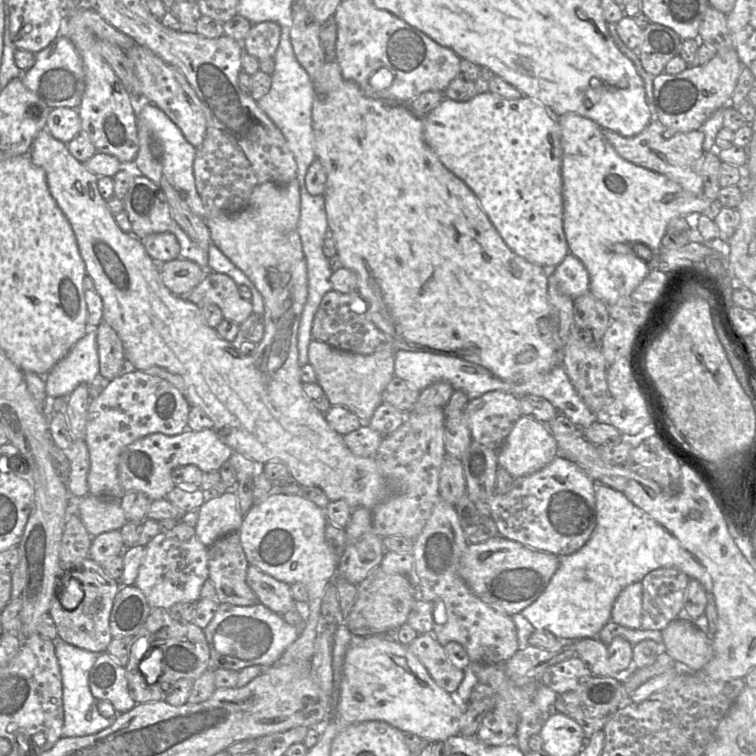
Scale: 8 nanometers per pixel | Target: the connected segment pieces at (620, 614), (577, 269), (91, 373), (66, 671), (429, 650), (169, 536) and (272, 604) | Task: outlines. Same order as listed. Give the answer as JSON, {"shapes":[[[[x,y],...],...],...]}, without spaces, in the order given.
{"shapes":[[[[635,582],[624,588],[613,604],[611,621],[626,628],[641,629],[642,594],[641,582]]],[[[570,252],[560,264],[549,269],[549,274],[554,277],[559,291],[573,299],[589,291],[589,274],[583,263]]],[[[88,325],[86,334],[69,353],[45,375],[46,394],[57,398],[69,395],[80,383],[90,384],[99,374],[98,326]]],[[[57,637],[54,642],[62,679],[62,700],[64,710],[64,725],[62,737],[77,737],[96,734],[111,726],[115,717],[105,718],[97,709],[97,700],[89,688],[90,670],[101,653],[87,651],[70,645]]],[[[418,634],[408,645],[426,667],[436,684],[449,694],[455,694],[464,679],[464,670],[455,667],[434,634]]],[[[179,521],[172,530],[160,532],[145,546],[145,555],[134,586],[144,593],[152,609],[170,609],[179,602],[198,602],[202,599],[200,596],[202,586],[208,577],[208,548],[198,539],[195,527]]],[[[249,565],[246,580],[258,597],[259,603],[275,613],[284,615],[296,606],[290,584],[274,578],[258,567]]]]}

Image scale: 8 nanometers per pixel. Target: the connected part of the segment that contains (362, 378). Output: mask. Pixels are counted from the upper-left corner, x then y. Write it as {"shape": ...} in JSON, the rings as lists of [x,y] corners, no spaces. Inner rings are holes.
{"shape":[[[313,338],[308,347],[308,360],[330,404],[344,406],[355,413],[362,423],[368,423],[376,408],[383,402],[382,395],[386,386],[395,376],[394,353],[395,351],[389,350],[373,354],[353,353]]]}

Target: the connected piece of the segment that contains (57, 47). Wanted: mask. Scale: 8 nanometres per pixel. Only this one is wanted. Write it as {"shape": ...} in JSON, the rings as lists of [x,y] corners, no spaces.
{"shape":[[[58,35],[46,48],[35,54],[35,64],[22,72],[23,85],[50,109],[78,109],[85,91],[85,73],[81,57],[67,35]]]}

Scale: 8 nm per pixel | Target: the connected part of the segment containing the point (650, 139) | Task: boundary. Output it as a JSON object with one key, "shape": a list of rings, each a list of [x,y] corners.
{"shape":[[[654,119],[644,131],[634,137],[624,137],[612,130],[604,130],[604,133],[617,154],[623,159],[670,178],[678,183],[685,192],[703,195],[702,177],[697,173],[695,165],[704,154],[704,133],[695,130],[676,133],[671,138],[665,138],[665,130],[666,127],[658,119]]]}

